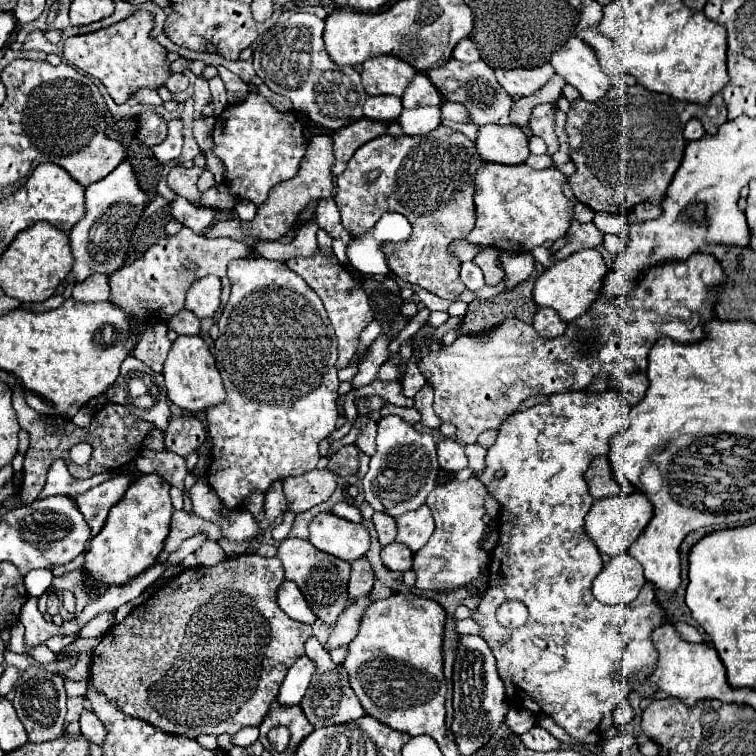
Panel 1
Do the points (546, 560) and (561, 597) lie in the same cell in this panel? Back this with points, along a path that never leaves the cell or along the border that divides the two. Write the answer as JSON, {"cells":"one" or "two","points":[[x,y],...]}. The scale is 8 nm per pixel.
{"cells":"one","points":[[547,599]]}

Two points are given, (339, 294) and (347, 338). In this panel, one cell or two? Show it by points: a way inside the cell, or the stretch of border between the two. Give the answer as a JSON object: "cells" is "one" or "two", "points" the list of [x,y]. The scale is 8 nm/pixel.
{"cells":"one","points":[[351,311]]}

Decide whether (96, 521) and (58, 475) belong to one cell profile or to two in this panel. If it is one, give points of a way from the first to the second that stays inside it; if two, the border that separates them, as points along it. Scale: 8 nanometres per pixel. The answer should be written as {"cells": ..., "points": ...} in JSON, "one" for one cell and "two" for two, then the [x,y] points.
{"cells":"two","points":[[74,499],[78,495],[89,491],[92,487],[97,487],[100,483],[111,479],[114,474]]}

